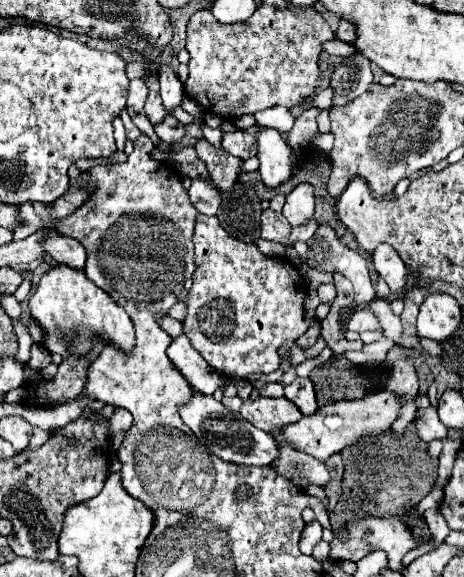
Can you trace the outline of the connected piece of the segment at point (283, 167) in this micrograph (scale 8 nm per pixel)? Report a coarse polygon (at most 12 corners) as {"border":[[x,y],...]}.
{"border":[[277,130],[257,136],[261,182],[273,190],[291,176],[291,150]]}

